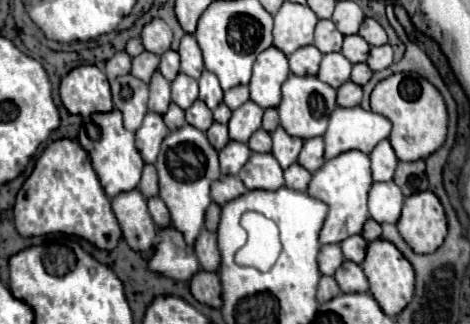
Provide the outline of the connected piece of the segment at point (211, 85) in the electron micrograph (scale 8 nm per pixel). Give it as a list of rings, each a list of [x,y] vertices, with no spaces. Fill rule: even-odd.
[[[205,70],[199,78],[199,100],[203,100],[211,110],[215,110],[223,102],[223,90],[215,74]]]

